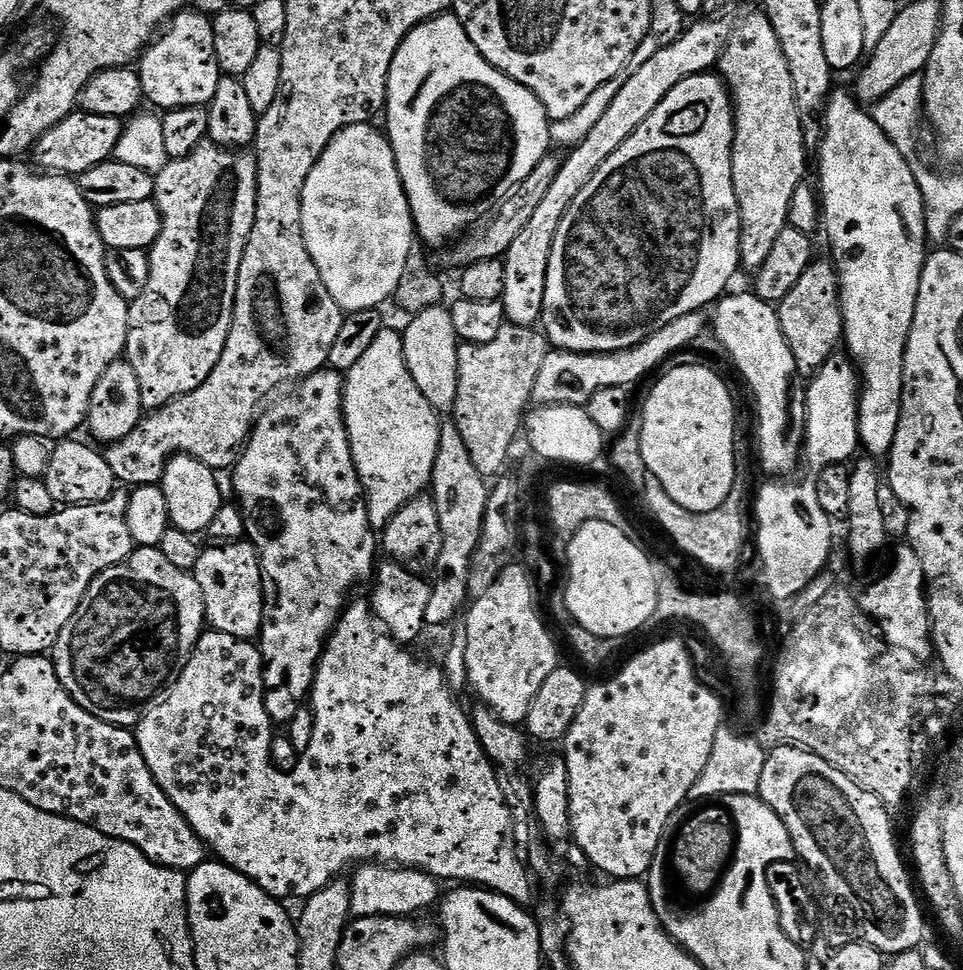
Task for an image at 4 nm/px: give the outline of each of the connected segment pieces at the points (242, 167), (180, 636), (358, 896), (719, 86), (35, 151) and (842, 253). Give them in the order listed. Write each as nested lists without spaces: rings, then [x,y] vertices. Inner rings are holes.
[[[205,142],[197,146],[186,158],[169,160],[168,165],[155,173],[156,194],[155,201],[158,210],[162,214],[162,230],[158,238],[148,252],[150,258],[150,283],[146,285],[146,291],[142,293],[142,298],[131,301],[128,310],[128,346],[126,349],[126,359],[130,366],[134,366],[134,374],[138,374],[138,386],[142,390],[142,406],[145,410],[159,410],[165,408],[169,402],[178,399],[179,396],[188,396],[218,366],[218,358],[222,358],[222,350],[226,346],[226,338],[230,334],[232,325],[232,315],[236,309],[236,287],[238,286],[238,270],[242,266],[242,258],[246,254],[246,246],[250,234],[254,230],[254,218],[256,217],[256,203],[258,202],[258,178],[256,177],[255,155],[245,154],[240,150],[229,150],[221,148],[219,144]]]
[[[137,547],[128,559],[112,568],[107,568],[98,578],[94,578],[92,585],[86,590],[86,594],[80,599],[78,610],[74,610],[74,618],[66,622],[62,634],[56,639],[56,647],[50,653],[50,659],[56,665],[56,673],[62,682],[62,686],[90,714],[94,714],[102,722],[116,724],[120,728],[131,729],[134,722],[142,715],[142,710],[147,709],[165,691],[166,685],[177,675],[178,669],[185,663],[186,654],[199,642],[201,636],[206,632],[206,621],[204,619],[204,603],[202,602],[202,590],[198,586],[195,575],[192,572],[178,570],[173,566],[156,548]]]
[[[365,863],[355,869],[356,877],[351,877],[350,887],[352,890],[352,914],[353,917],[361,916],[399,916],[401,918],[420,914],[423,908],[428,908],[441,899],[441,885],[426,872],[420,872],[417,868],[402,868],[377,864]]]
[[[716,74],[691,76],[686,82],[678,82],[664,101],[598,166],[598,174],[586,182],[586,186],[578,193],[578,198],[570,202],[570,210],[558,222],[558,234],[554,234],[554,242],[550,250],[550,262],[546,266],[546,298],[542,331],[548,337],[549,345],[562,352],[617,352],[638,346],[650,334],[662,330],[662,326],[670,326],[674,318],[682,318],[682,314],[699,312],[715,305],[729,291],[728,283],[736,271],[741,271],[740,262],[740,207],[732,181],[732,138],[736,134],[736,121],[732,111],[732,98],[721,77]]]
[[[75,111],[70,113],[58,126],[54,126],[32,147],[30,160],[41,173],[59,174],[78,178],[86,170],[105,164],[116,154],[118,142],[126,127],[124,120],[102,118],[100,114]]]
[[[833,91],[832,97],[828,99],[828,108],[824,111],[822,121],[824,125],[824,139],[821,140],[818,149],[818,155],[820,155],[818,195],[822,201],[822,232],[828,235],[828,240],[832,243],[830,259],[835,264],[836,273],[840,279],[840,309],[844,315],[844,335],[842,340],[846,348],[848,344],[849,354],[856,359],[856,364],[860,367],[860,372],[858,371],[859,379],[862,381],[862,387],[858,392],[860,397],[860,443],[863,451],[868,451],[865,453],[869,457],[884,458],[891,452],[894,434],[898,430],[900,403],[902,402],[902,394],[904,393],[904,351],[908,349],[908,335],[914,322],[916,299],[918,298],[920,279],[922,278],[922,270],[924,269],[924,261],[926,259],[926,251],[924,252],[924,244],[926,245],[924,199],[916,181],[916,173],[913,165],[908,165],[911,164],[909,157],[903,156],[894,146],[894,142],[890,142],[890,138],[886,138],[886,134],[882,134],[878,122],[874,122],[874,118],[867,111],[863,112],[860,109],[862,107],[861,101],[851,91],[848,92]]]

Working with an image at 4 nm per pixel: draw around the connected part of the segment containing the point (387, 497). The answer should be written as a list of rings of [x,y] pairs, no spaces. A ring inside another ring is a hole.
[[[390,326],[381,329],[366,354],[363,354],[344,376],[344,421],[352,443],[354,466],[364,487],[368,522],[373,529],[383,530],[390,518],[394,518],[394,514],[402,510],[402,506],[415,500],[431,485],[434,458],[438,458],[438,438],[442,423],[441,417],[432,409],[430,402],[422,398],[418,382],[410,378],[403,335],[399,331],[395,332]]]

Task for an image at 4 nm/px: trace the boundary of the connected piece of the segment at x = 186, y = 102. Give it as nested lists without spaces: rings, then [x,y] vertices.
[[[195,10],[176,13],[167,31],[141,55],[138,71],[142,78],[144,99],[149,105],[152,103],[154,107],[160,108],[156,110],[203,108],[211,104],[222,75],[218,54],[214,54],[211,19]]]

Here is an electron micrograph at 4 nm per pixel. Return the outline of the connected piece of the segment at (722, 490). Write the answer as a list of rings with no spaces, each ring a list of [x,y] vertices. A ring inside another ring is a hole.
[[[684,364],[681,368],[669,367],[664,377],[652,388],[652,393],[648,396],[648,401],[644,404],[644,416],[639,417],[642,426],[642,458],[647,475],[658,478],[658,482],[666,490],[666,494],[678,506],[682,506],[687,512],[709,512],[718,510],[722,502],[730,494],[730,490],[737,487],[736,480],[736,404],[732,401],[732,396],[728,393],[728,388],[724,385],[724,380],[716,372],[711,372],[708,368],[703,368],[700,364]]]

